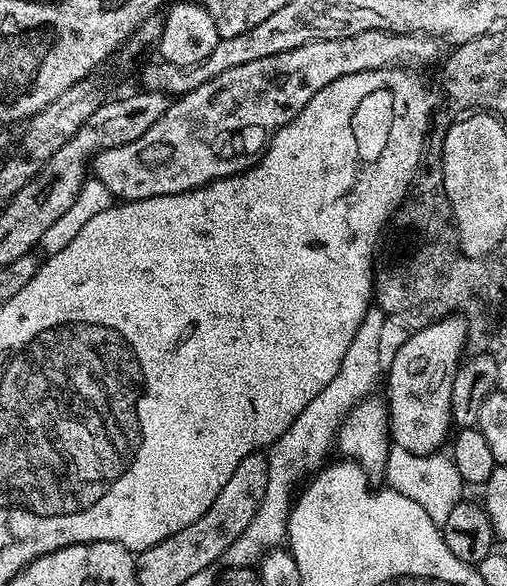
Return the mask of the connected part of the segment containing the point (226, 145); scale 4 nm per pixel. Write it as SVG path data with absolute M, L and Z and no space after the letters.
M370 31L353 33L353 37L309 41L305 45L297 45L297 49L289 49L273 57L261 57L261 61L249 61L249 65L237 65L237 69L229 69L229 73L221 73L221 77L205 81L201 89L178 96L165 117L141 133L137 141L99 152L93 163L94 174L104 183L108 193L119 201L180 195L204 187L206 183L239 175L258 163L275 133L294 119L297 113L301 113L301 109L305 109L305 105L309 105L309 101L313 101L313 97L321 93L325 85L333 85L333 81L349 73L365 73L386 67L419 69L415 67L440 58L439 47L440 40L433 35L394 35L388 31Z

